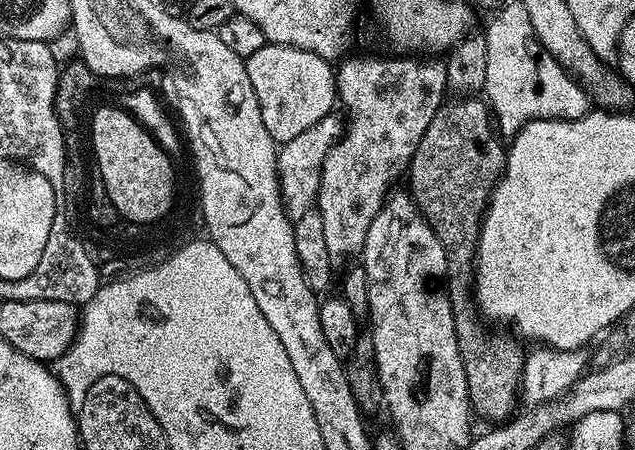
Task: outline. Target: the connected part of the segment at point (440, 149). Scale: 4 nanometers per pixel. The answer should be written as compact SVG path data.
M457 96L452 100L446 101L439 112L435 112L435 120L427 124L427 132L423 132L423 140L419 140L419 148L415 148L415 156L409 162L407 189L413 195L413 203L431 224L435 236L439 236L447 256L449 303L453 306L470 407L485 418L505 420L514 413L513 401L519 398L526 351L521 350L516 337L508 338L505 334L485 330L486 323L475 309L471 291L477 260L477 233L481 231L489 197L505 169L506 147L503 142L501 146L500 137L493 138L491 110L480 97Z

